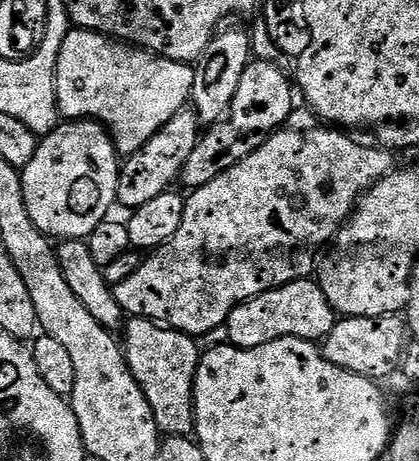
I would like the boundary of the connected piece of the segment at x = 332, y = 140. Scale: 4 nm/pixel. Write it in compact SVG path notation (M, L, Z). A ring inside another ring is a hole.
M298 107L287 122L266 136L259 150L221 172L207 186L188 193L183 226L179 226L175 238L162 248L150 251L135 274L114 287L119 306L130 317L152 320L202 338L220 329L235 306L272 288L312 277L319 260L316 248L324 249L336 237L352 216L361 193L395 168L392 151L372 143L360 144L349 136L352 135L340 127L319 122L319 117L308 107Z

